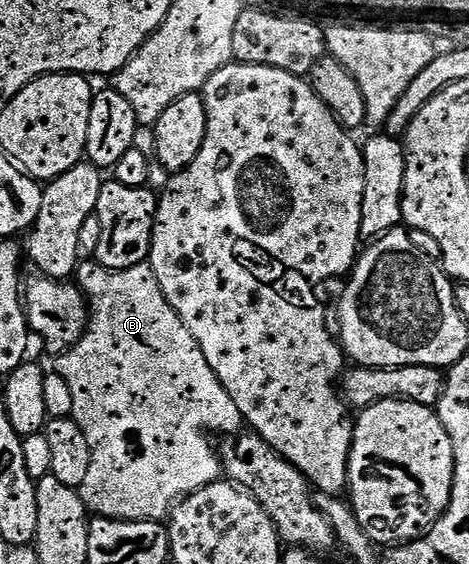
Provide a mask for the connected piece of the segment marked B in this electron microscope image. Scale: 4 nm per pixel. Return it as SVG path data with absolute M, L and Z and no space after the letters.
M84 260L77 266L74 278L80 289L84 291L85 298L88 299L88 327L84 329L83 336L69 350L65 350L55 359L54 370L55 373L62 376L62 380L66 380L66 384L70 384L70 392L74 392L72 417L75 418L78 428L82 428L82 432L86 436L86 444L90 444L90 472L78 488L80 499L84 501L84 505L93 515L102 518L121 518L135 522L167 519L172 507L185 494L193 494L195 490L209 486L212 482L221 481L222 462L217 451L215 454L211 444L204 439L204 430L225 430L226 433L232 434L231 436L239 435L242 430L242 419L238 412L238 404L234 404L234 400L230 400L230 392L226 392L226 388L222 388L218 376L210 368L210 364L206 364L206 356L202 356L202 348L198 348L198 340L194 340L194 336L190 336L190 328L186 328L186 324L182 324L178 312L174 312L174 308L170 308L170 304L158 284L158 276L154 276L151 265L111 270L101 266L95 260Z

